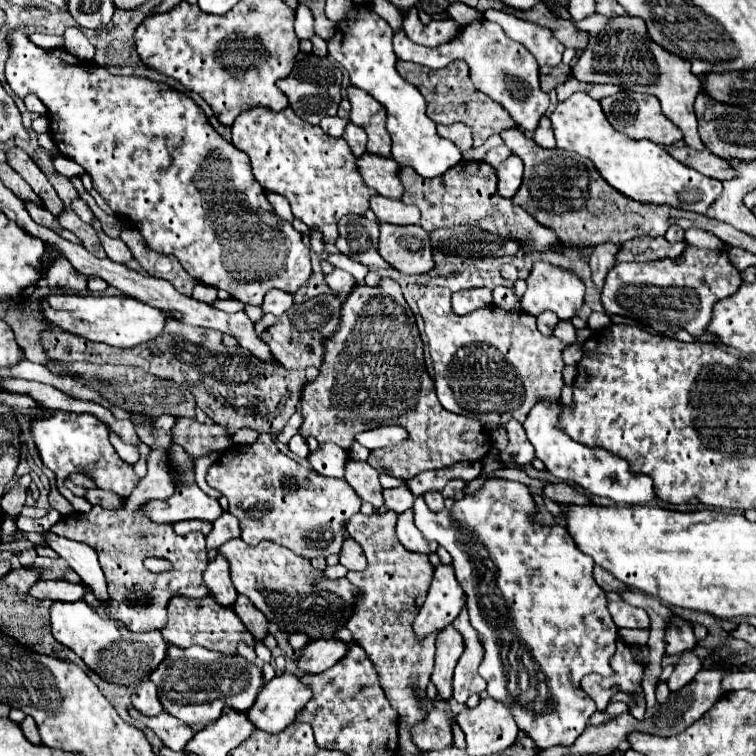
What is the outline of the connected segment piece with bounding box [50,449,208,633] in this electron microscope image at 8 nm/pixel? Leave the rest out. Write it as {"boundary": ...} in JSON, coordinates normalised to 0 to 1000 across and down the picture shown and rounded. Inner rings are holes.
{"boundary":[[[201,594],[196,599],[196,626],[190,634],[185,634],[183,644],[175,649],[172,657],[164,660],[164,665],[156,673],[138,673],[132,668],[124,668],[119,679],[95,679],[82,684],[66,702],[81,710],[90,710],[98,716],[108,716],[127,729],[132,737],[132,750],[140,761],[143,782],[146,782],[146,798],[135,803],[130,792],[124,792],[122,782],[114,782],[111,795],[124,806],[132,808],[132,813],[140,813],[143,819],[161,821],[167,832],[180,837],[193,837],[204,832],[220,829],[220,800],[233,787],[246,790],[272,790],[275,779],[267,769],[267,755],[275,747],[275,731],[270,724],[270,708],[267,705],[251,705],[251,708],[233,708],[225,692],[204,692],[188,676],[183,673],[188,665],[198,660],[220,660],[230,652],[230,642],[220,618],[220,602],[217,597]],[[193,737],[220,737],[228,742],[228,753],[220,758],[198,758],[188,742]]]}

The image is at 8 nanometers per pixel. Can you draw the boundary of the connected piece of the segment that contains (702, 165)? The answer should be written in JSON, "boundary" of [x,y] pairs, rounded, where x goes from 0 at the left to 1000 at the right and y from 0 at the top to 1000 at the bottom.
{"boundary":[[[884,194],[884,202],[907,221],[926,226],[934,234],[944,234],[952,239],[971,237],[971,224],[963,218],[963,213],[950,210],[950,205],[939,200],[918,200],[913,194]]]}

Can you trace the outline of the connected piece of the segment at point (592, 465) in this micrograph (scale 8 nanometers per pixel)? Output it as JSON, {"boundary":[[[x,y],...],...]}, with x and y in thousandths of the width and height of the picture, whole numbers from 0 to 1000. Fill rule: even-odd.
{"boundary":[[[714,530],[714,533],[709,533],[709,538],[698,546],[698,552],[693,557],[693,567],[696,567],[698,583],[709,594],[709,604],[714,610],[720,610],[722,620],[730,628],[735,628],[738,634],[746,634],[746,636],[757,636],[757,639],[767,642],[772,649],[780,649],[783,655],[807,657],[815,665],[844,668],[844,665],[860,665],[862,660],[868,660],[862,634],[857,628],[836,626],[833,615],[823,604],[817,604],[796,591],[775,591],[772,586],[765,586],[765,583],[749,578],[749,573],[743,573],[738,567],[738,549],[741,549],[741,530],[735,530],[735,533]]]}

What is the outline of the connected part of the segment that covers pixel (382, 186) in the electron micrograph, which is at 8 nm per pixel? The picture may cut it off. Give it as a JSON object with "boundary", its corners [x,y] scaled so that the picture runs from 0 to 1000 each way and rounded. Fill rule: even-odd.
{"boundary":[[[481,202],[474,210],[474,221],[476,221],[479,234],[487,247],[492,247],[495,253],[500,253],[508,261],[532,263],[534,247],[532,247],[532,239],[526,237],[529,221],[526,221],[526,216],[521,216],[521,210]]]}

